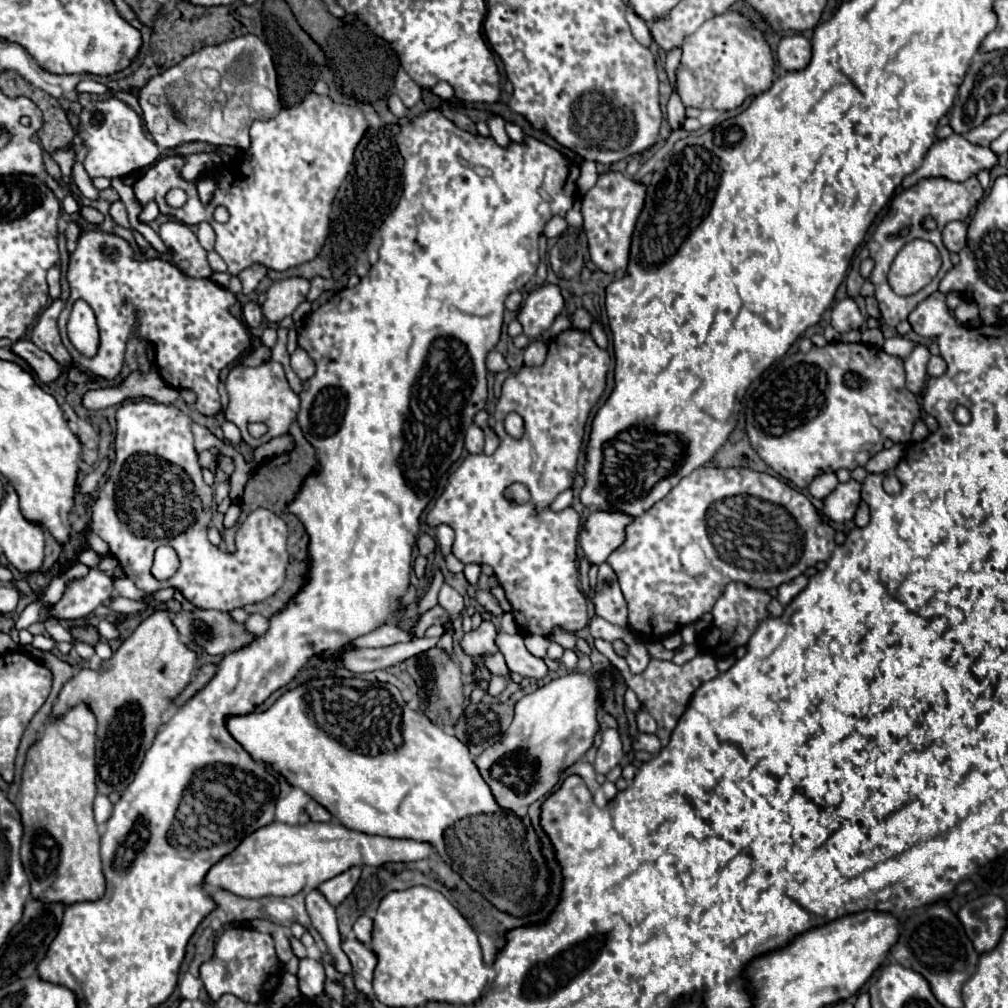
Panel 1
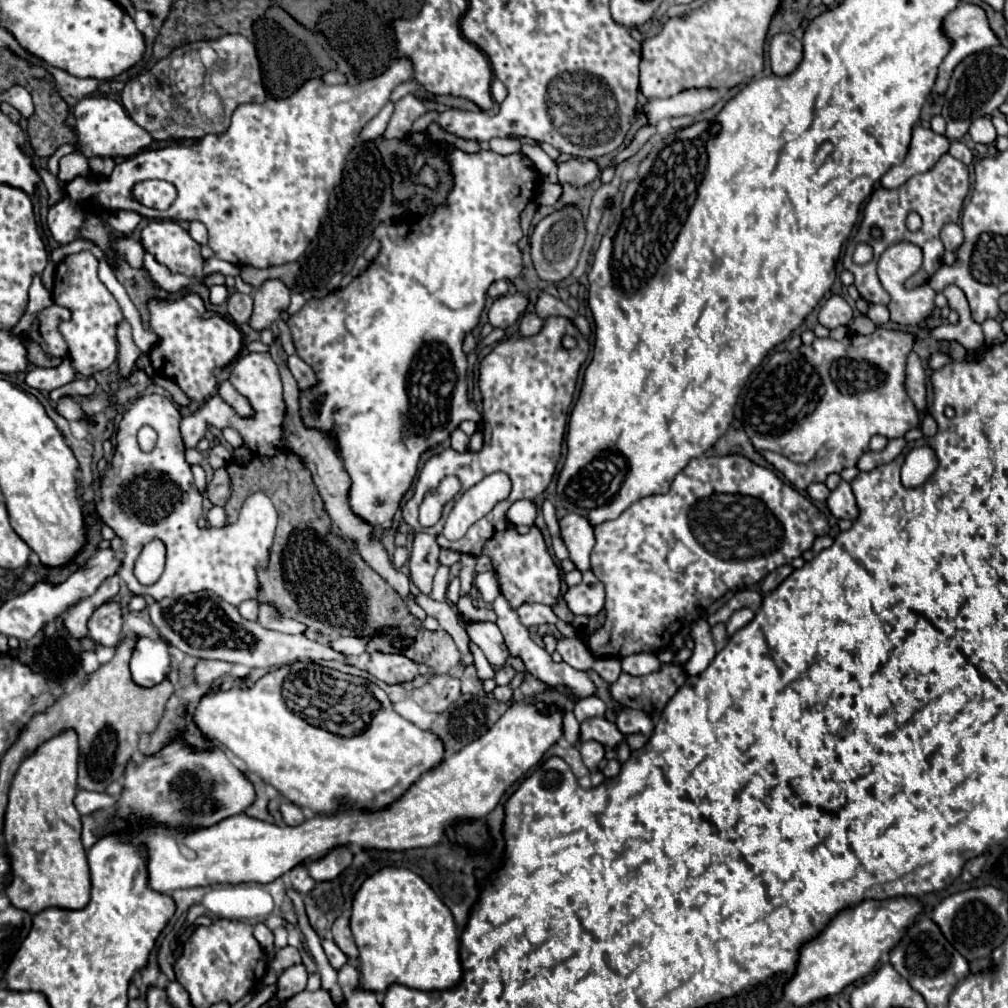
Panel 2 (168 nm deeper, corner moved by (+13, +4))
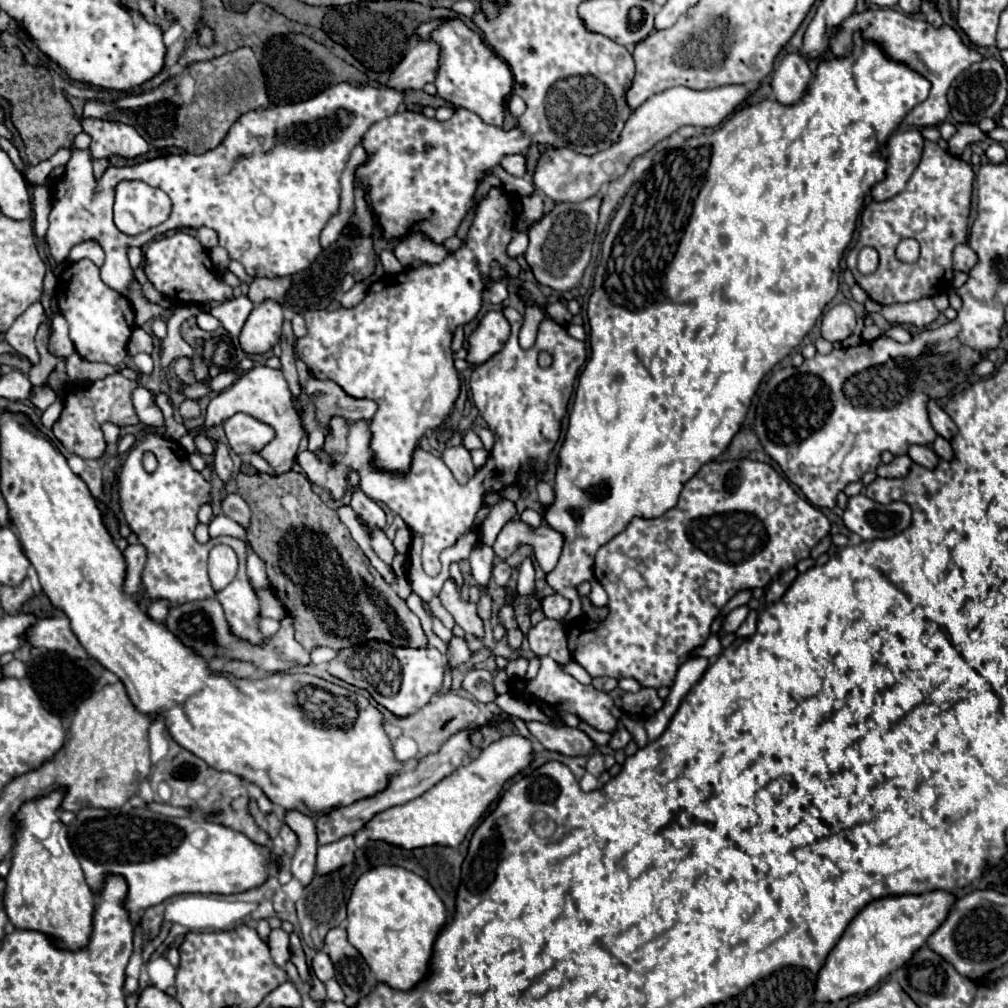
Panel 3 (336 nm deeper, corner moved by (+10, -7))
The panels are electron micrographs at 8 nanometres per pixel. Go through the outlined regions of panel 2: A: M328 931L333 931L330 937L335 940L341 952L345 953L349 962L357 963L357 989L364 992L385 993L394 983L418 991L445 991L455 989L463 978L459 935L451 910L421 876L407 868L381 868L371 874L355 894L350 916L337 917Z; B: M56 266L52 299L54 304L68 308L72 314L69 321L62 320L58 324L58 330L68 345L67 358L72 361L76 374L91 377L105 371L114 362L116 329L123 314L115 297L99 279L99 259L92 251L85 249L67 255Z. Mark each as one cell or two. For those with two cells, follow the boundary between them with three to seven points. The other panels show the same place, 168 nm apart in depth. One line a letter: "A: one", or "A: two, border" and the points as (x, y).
A: two, border (349, 917), (349, 927), (357, 950), (357, 962)
B: one

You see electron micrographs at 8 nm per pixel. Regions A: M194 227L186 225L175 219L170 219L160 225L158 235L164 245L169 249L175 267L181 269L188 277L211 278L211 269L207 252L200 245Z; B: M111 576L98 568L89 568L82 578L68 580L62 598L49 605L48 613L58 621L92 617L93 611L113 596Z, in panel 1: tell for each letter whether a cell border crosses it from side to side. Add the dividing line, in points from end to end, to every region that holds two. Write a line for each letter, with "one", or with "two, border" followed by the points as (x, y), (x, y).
A: one
B: one

